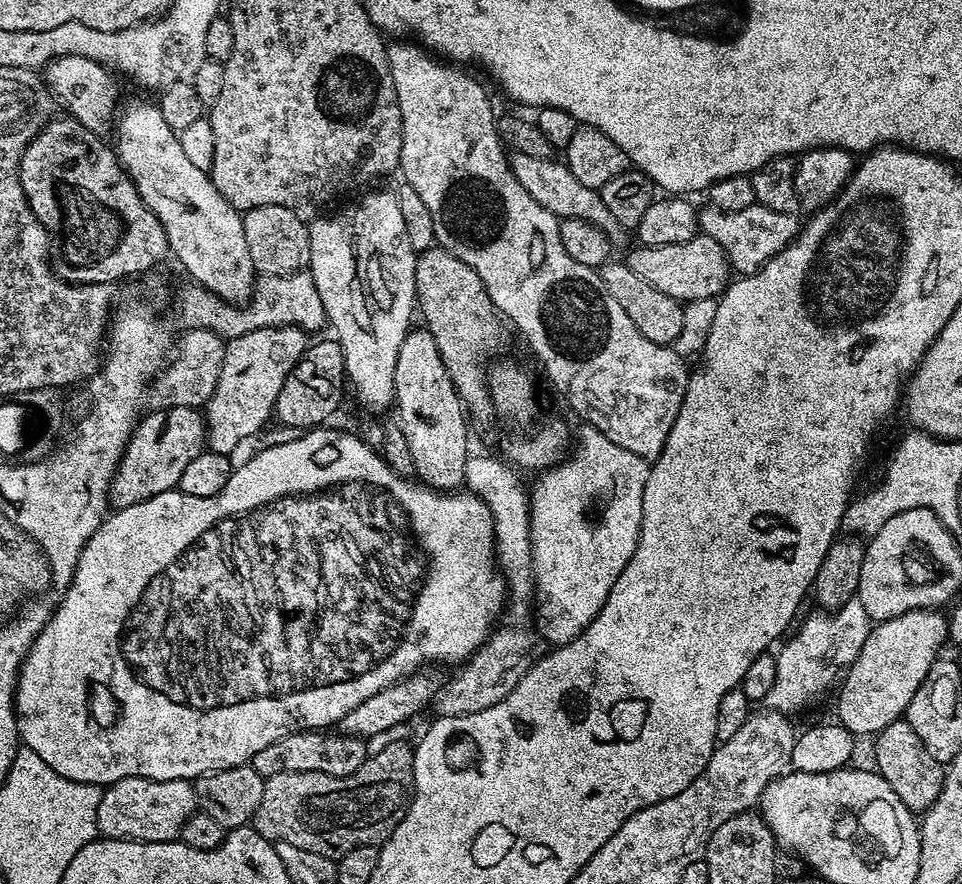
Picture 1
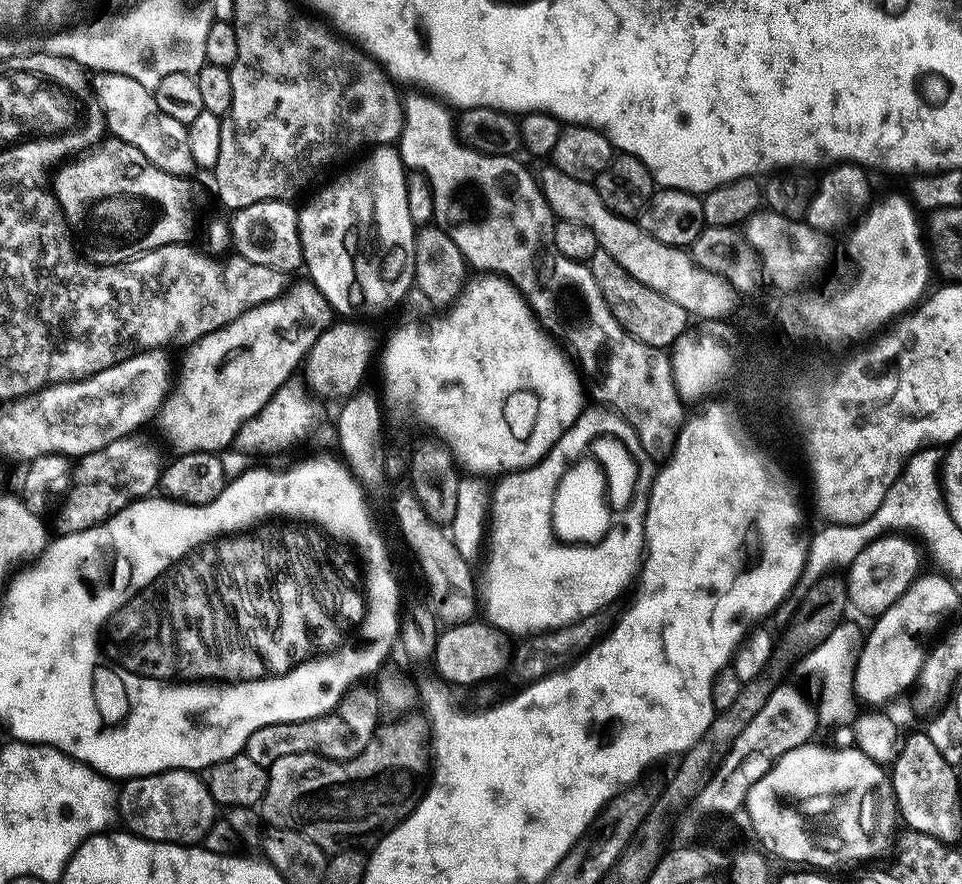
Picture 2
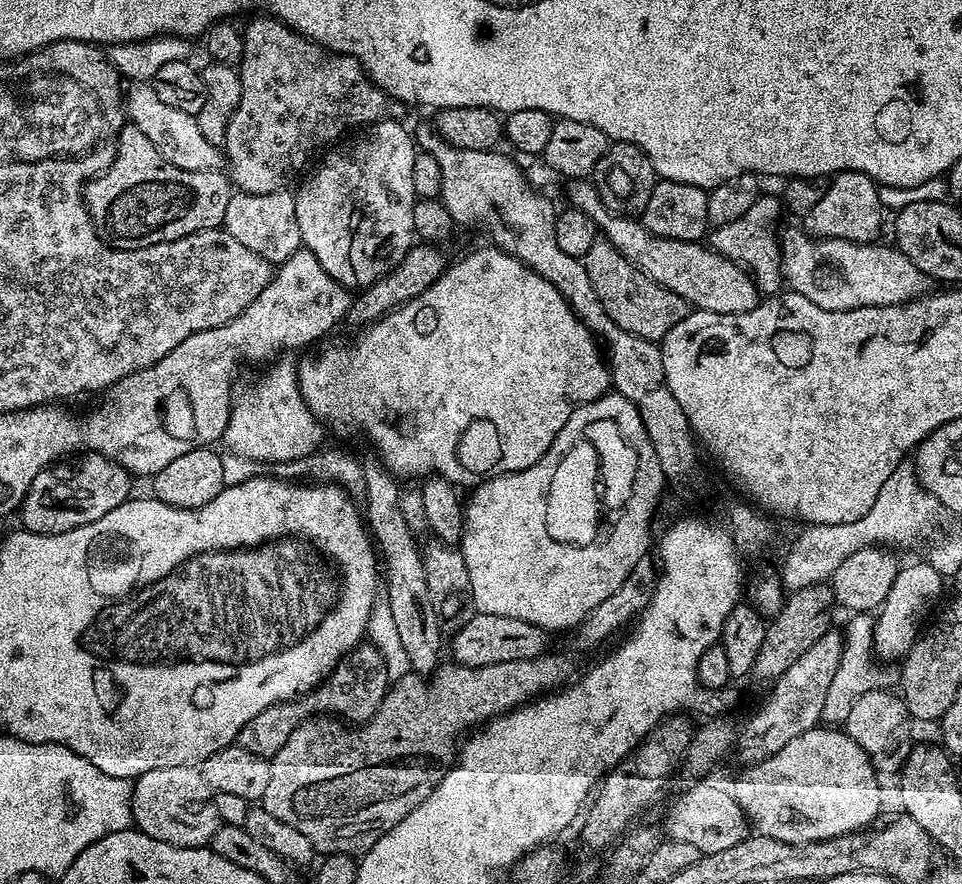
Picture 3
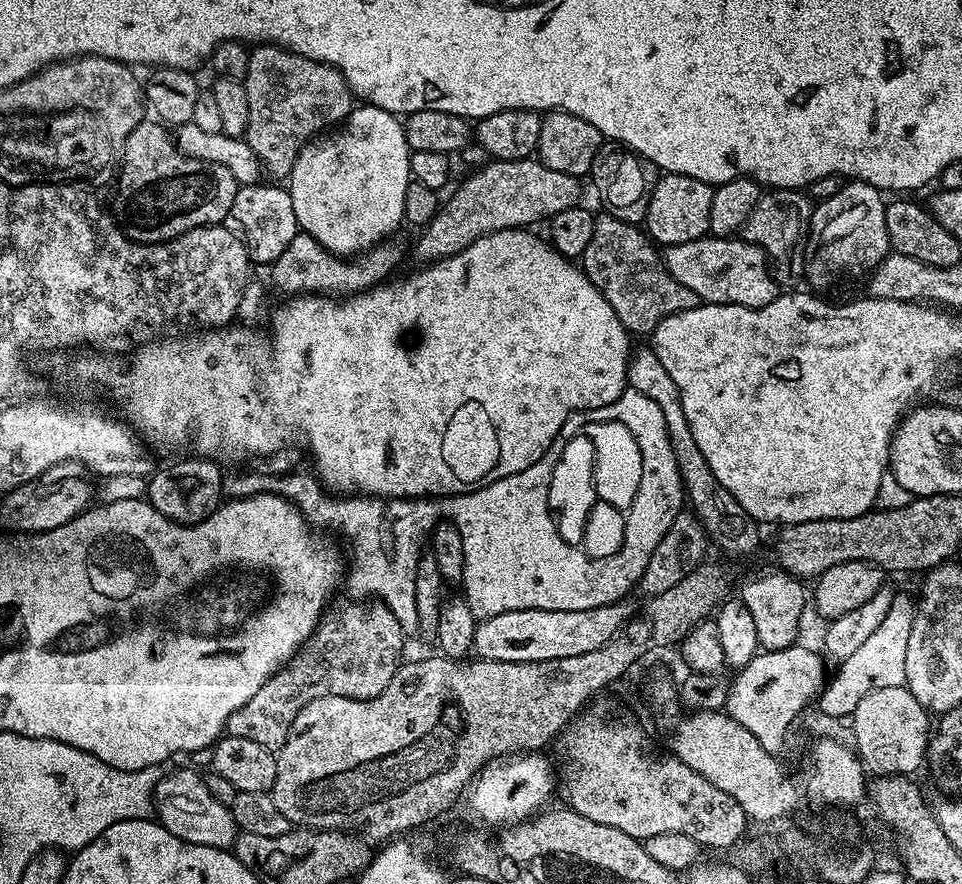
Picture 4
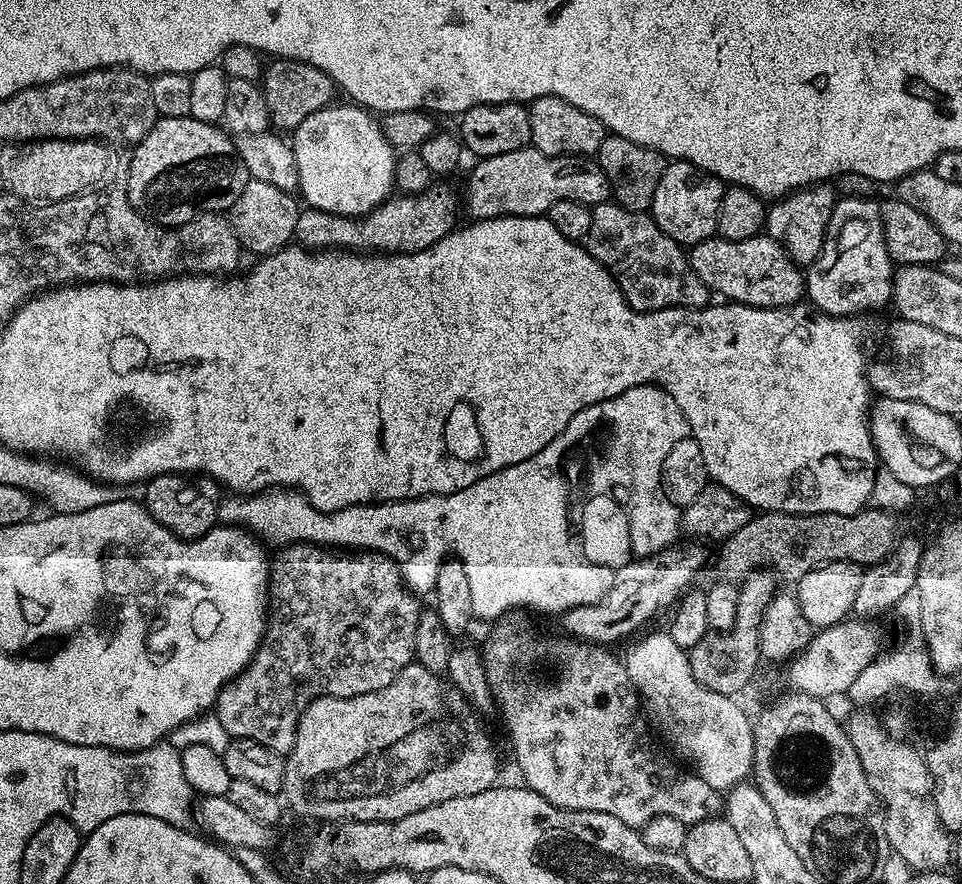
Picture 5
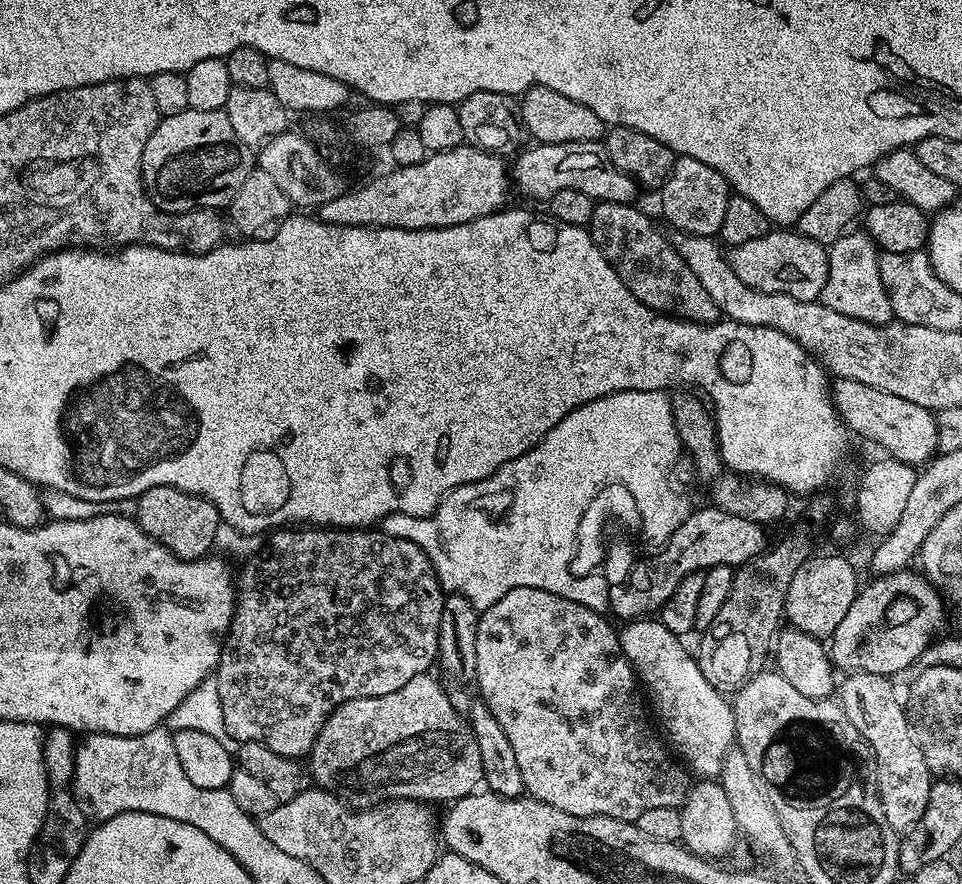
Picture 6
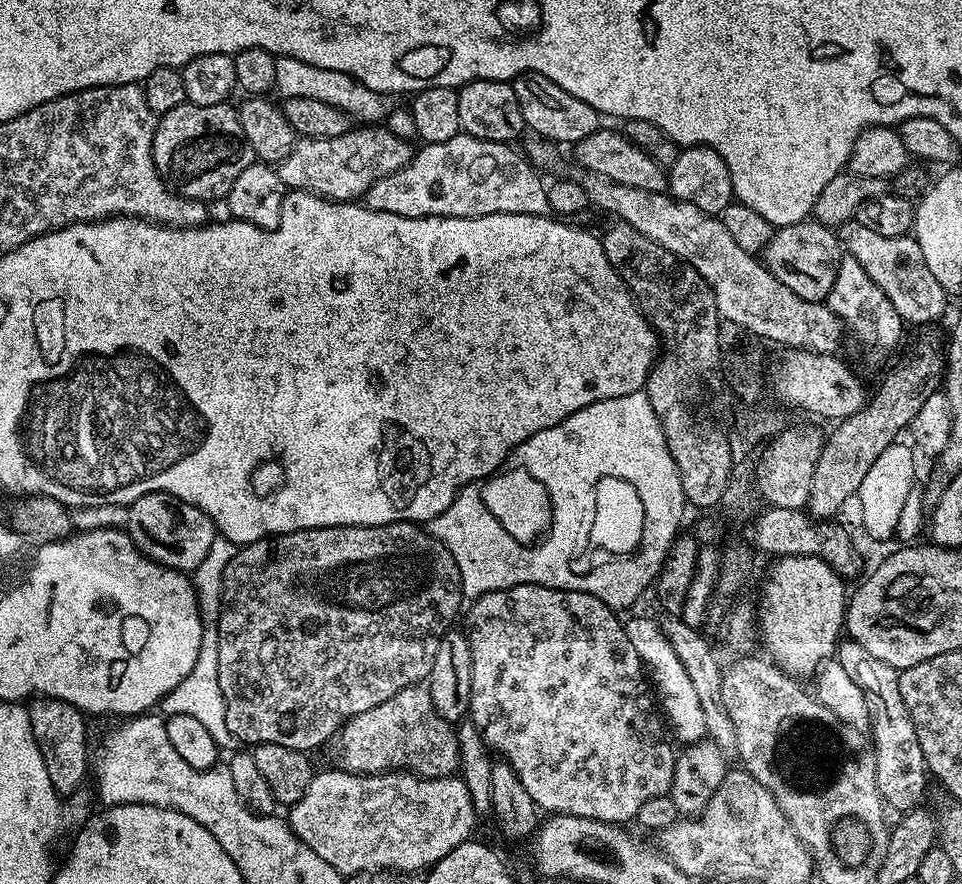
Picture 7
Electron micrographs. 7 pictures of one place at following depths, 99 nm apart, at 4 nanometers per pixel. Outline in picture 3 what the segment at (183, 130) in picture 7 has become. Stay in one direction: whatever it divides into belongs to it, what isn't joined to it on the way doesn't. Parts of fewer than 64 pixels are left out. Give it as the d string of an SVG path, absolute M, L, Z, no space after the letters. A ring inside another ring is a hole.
M128 122L120 129L120 137L116 139L116 157L114 158L114 162L104 172L100 173L99 176L92 177L84 185L82 203L88 209L88 213L92 219L92 225L94 225L97 232L104 237L107 243L111 244L115 249L138 250L139 248L149 248L151 244L161 244L162 242L170 242L183 236L189 236L195 232L200 232L203 228L221 227L224 222L224 215L226 214L226 206L230 202L232 195L234 195L233 185L223 171L191 172L190 170L182 170L178 166L166 162L162 158L160 151L154 146L154 142L150 142L150 138L146 138L146 134L142 134L142 130L138 130L131 122Z

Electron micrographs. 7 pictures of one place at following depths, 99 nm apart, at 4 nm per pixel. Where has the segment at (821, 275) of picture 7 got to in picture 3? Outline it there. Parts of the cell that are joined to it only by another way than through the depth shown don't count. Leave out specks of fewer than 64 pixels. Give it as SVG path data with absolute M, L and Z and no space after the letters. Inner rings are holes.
M572 178L567 184L567 203L590 217L603 239L611 242L635 268L640 268L666 290L681 296L693 309L738 314L754 310L760 303L762 297L752 281L752 273L736 261L728 260L711 246L694 240L667 240L644 227L639 219L608 211L591 179Z

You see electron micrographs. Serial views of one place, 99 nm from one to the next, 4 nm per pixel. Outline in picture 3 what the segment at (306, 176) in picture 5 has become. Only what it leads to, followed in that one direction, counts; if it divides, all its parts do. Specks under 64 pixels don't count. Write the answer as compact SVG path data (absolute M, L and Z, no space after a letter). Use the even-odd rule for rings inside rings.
M391 118L377 120L375 124L367 125L357 136L360 137L353 144L346 145L345 148L336 146L331 150L325 151L323 153L323 156L325 155L324 161L320 165L317 163L311 169L311 172L313 171L312 177L300 189L295 189L294 192L301 245L308 248L310 254L314 254L317 264L322 266L322 270L326 270L326 274L330 274L330 278L334 278L341 286L349 290L363 290L368 288L383 278L387 272L394 270L398 266L398 262L402 262L402 258L406 258L406 254L412 249L414 243L412 208L418 199L414 190L414 158L418 151L417 145L414 143L414 136L411 136L398 121L391 120Z

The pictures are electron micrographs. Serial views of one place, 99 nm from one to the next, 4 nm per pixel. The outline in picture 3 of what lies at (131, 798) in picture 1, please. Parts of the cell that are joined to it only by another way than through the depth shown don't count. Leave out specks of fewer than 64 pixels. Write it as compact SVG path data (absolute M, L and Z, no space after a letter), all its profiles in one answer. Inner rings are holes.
M162 766L162 770L146 770L146 774L135 777L132 786L132 822L133 825L142 833L146 834L150 838L158 838L158 842L166 842L170 846L178 846L179 848L203 848L205 846L211 845L212 835L217 830L218 819L215 812L215 806L213 801L207 796L204 797L204 792L206 793L206 785L201 778L199 771L193 770L189 766Z

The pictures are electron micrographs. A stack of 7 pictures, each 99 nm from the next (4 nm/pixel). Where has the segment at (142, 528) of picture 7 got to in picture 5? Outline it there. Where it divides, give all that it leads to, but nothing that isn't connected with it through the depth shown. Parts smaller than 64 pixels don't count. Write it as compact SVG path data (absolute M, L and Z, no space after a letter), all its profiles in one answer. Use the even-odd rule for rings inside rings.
M171 472L152 477L142 488L142 503L148 513L182 540L196 540L214 527L221 499L221 485L203 474Z

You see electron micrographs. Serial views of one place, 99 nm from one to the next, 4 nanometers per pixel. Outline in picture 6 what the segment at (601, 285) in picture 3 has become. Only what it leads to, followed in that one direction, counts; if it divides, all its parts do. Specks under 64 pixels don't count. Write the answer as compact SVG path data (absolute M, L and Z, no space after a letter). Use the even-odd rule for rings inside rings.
M618 202L597 203L592 221L586 225L592 233L598 250L614 266L618 278L646 306L656 312L662 312L682 320L691 320L694 324L711 324L721 319L722 313L706 294L706 286L698 282L694 270L690 270L688 263L678 254L671 239L656 229L656 224L644 212L639 212L632 204Z

